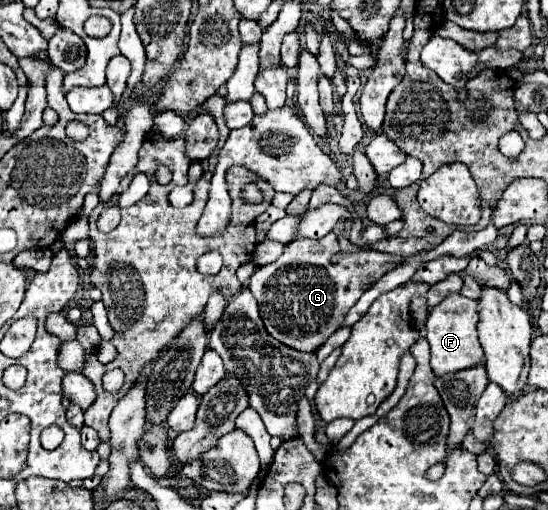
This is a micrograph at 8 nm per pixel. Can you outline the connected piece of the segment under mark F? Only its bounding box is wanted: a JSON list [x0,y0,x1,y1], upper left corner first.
[426,292,484,376]

